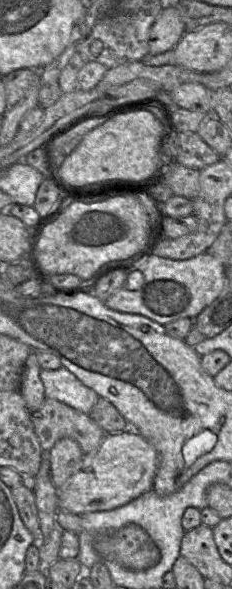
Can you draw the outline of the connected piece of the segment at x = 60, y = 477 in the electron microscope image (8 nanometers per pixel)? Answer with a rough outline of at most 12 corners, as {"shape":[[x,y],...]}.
{"shape":[[71,438],[48,453],[50,476],[59,489],[80,468],[84,453]]}

